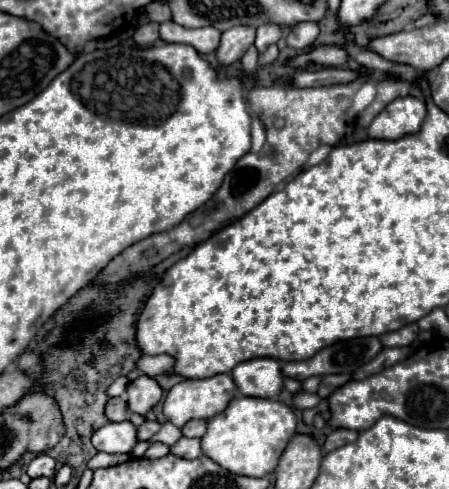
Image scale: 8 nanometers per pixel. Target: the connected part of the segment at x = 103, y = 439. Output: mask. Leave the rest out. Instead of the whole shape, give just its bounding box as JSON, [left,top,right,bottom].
[92,422,138,454]

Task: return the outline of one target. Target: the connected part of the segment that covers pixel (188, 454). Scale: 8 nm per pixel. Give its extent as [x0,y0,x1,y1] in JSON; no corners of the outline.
[170,436,202,458]

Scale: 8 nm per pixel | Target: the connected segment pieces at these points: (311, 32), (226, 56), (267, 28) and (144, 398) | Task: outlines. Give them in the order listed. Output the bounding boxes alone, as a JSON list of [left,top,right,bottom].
[[286,24,318,50],[216,28,254,68],[254,24,282,54],[126,376,162,416]]

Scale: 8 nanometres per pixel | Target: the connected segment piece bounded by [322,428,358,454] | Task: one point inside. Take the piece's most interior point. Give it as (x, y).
(339, 437)

